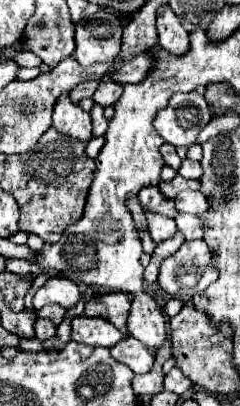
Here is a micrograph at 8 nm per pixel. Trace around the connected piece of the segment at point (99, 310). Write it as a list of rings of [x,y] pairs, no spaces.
[[[109,293],[85,303],[87,317],[107,319],[109,323],[115,323],[119,331],[127,331],[127,335],[129,335],[129,329],[127,329],[129,309],[131,309],[131,301],[125,293]]]

